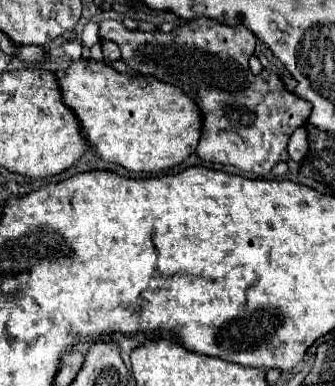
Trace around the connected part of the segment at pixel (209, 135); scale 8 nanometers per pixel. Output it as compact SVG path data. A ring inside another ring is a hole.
M194 18L194 20L184 20L172 32L164 34L164 32L128 30L124 28L122 22L104 20L100 24L100 38L116 42L122 50L122 60L136 72L158 76L158 80L162 82L182 86L182 90L188 90L188 94L198 100L198 106L202 108L204 114L204 130L196 154L206 162L232 164L240 170L258 176L268 176L278 162L288 160L288 140L292 132L308 122L312 104L288 92L278 74L274 74L272 70L262 70L258 76L254 76L250 72L248 58L256 48L256 36L246 26L234 28L210 18Z

